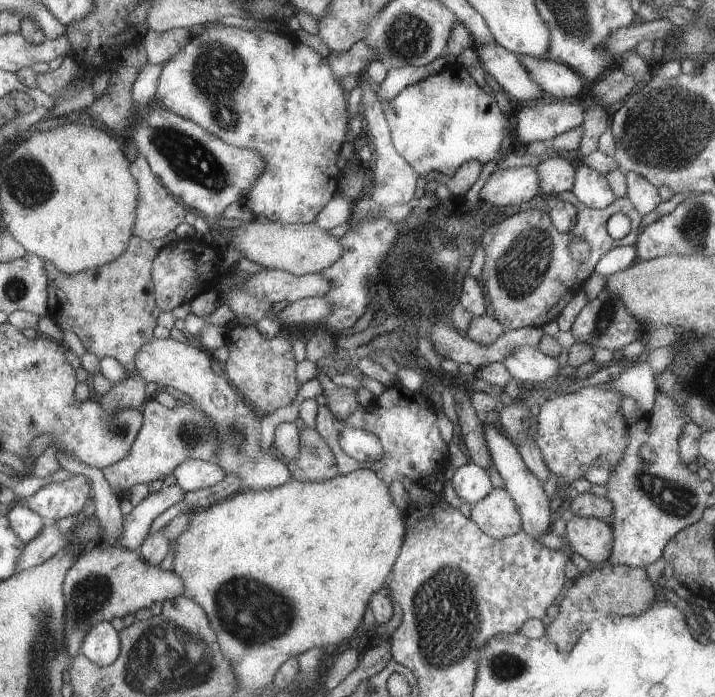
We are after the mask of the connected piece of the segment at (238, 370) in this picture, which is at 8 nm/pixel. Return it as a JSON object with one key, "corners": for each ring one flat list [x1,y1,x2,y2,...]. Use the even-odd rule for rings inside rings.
{"corners":[[233,318,226,325,228,330,223,361,230,382,238,387,261,415,272,414,282,406,290,406,300,390,290,337,279,332,274,338,267,339,255,326,240,325]]}

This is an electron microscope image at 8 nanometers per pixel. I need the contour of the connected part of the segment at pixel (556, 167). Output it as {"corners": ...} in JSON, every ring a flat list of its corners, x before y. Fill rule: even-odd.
{"corners":[[558,156,548,157,534,169,538,173,542,196,553,199,561,192,571,190,576,168,568,160]]}

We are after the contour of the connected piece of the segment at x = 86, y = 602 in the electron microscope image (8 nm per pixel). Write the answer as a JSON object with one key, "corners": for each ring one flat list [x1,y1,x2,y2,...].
{"corners":[[120,545,86,548,69,570,65,584,66,598,66,652,72,658,80,654,85,634,97,623,112,624,114,618,123,619,127,614,138,614,140,608,148,608,152,602,174,600,184,594,184,580,172,571,152,566,138,551,131,551]]}

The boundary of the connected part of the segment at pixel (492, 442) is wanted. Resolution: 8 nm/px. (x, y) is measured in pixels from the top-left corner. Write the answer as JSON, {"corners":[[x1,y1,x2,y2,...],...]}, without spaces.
{"corners":[[484,422,483,433,493,465,496,466,496,470,503,478,506,490,517,502,523,522,523,531,538,539,538,537,548,532,548,526,550,526,548,496,544,494,540,482,534,478,535,474,527,466,521,452,518,452,518,448,514,446,514,443,496,428,496,424]]}

